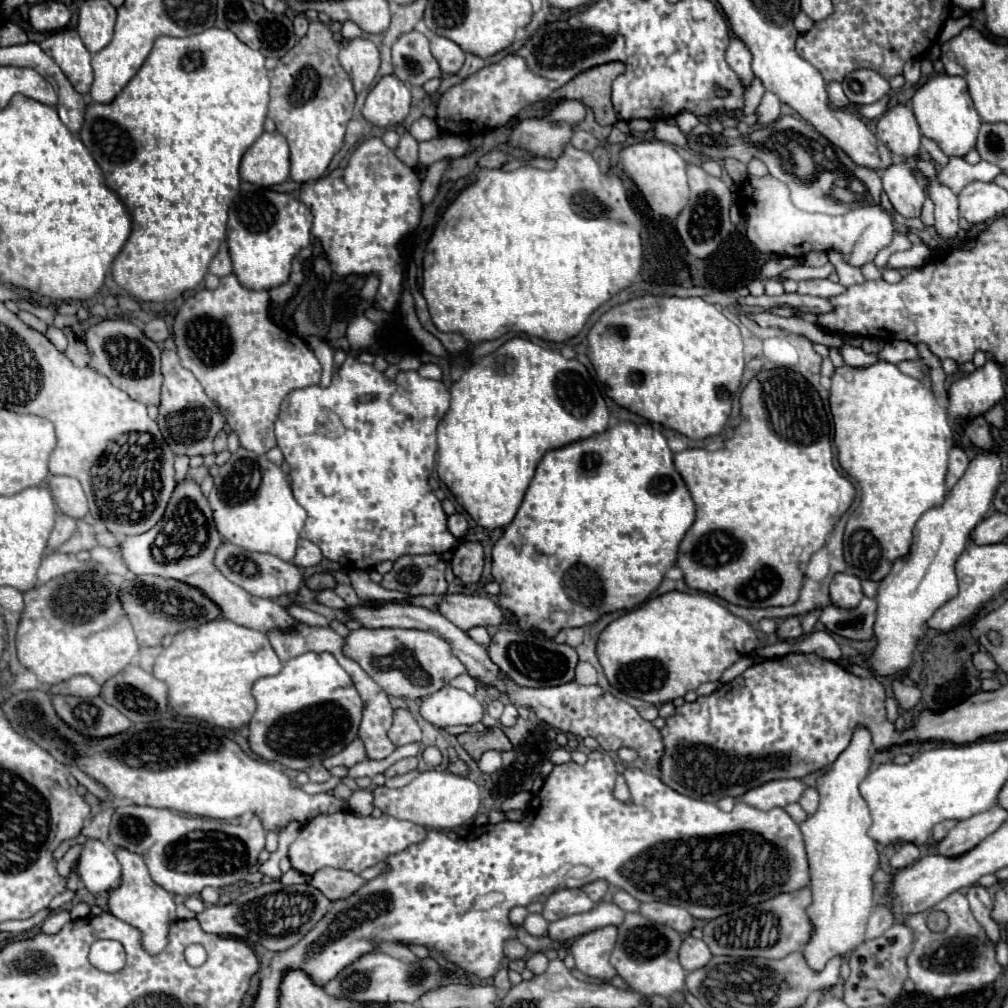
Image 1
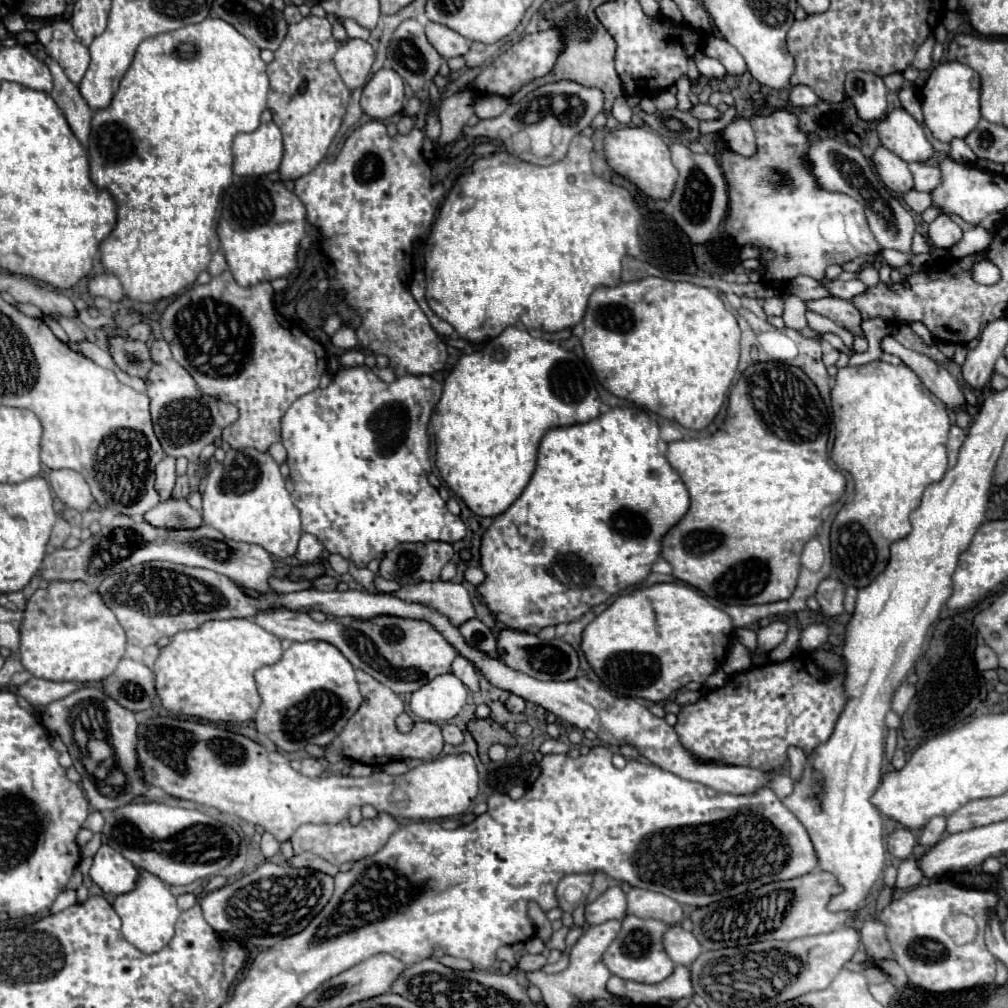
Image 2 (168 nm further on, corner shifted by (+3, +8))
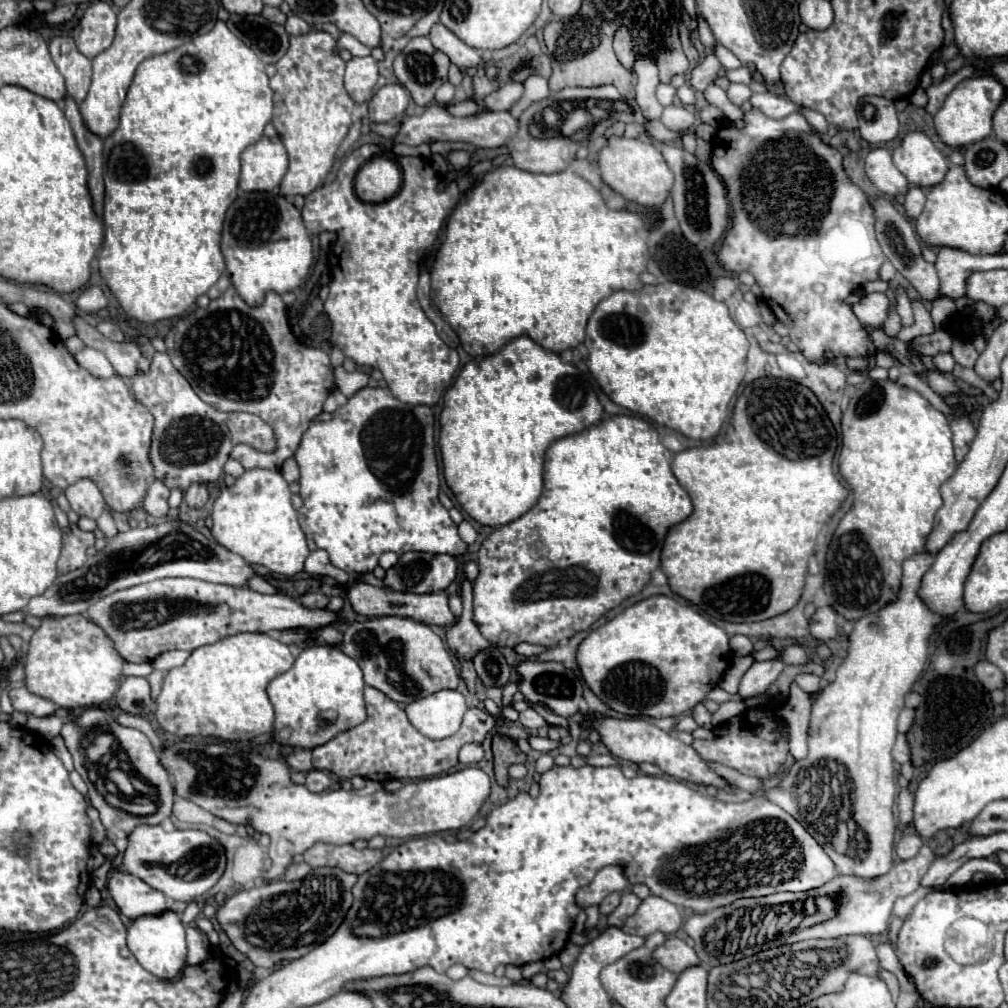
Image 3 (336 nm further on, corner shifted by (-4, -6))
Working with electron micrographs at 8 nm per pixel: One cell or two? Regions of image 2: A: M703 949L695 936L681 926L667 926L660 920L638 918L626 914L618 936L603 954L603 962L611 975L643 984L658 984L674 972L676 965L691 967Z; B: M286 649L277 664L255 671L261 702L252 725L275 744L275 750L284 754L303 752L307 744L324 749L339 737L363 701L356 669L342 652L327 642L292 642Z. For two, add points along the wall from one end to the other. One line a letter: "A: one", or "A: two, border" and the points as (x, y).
A: two, border (669, 927), (662, 935), (662, 946), (668, 957), (676, 964)
B: one

